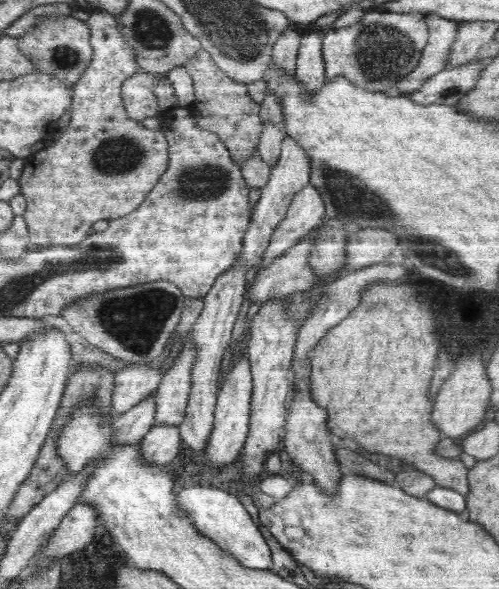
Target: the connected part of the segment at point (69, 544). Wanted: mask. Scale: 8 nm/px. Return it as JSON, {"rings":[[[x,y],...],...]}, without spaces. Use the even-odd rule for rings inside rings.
{"rings":[[[76,502],[50,536],[40,567],[60,562],[66,556],[86,548],[94,536],[98,513],[93,506]]]}

